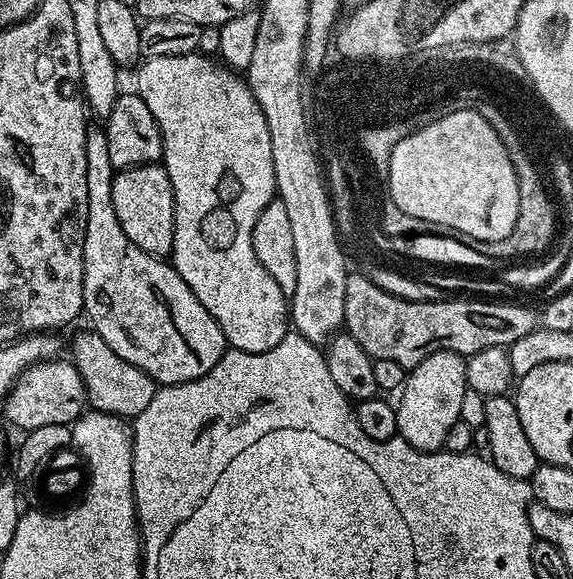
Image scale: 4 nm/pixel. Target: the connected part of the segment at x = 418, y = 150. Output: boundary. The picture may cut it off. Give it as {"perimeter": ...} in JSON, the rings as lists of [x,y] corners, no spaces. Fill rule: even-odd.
{"perimeter":[[[472,109],[455,110],[453,114],[449,114],[446,117],[422,124],[414,129],[411,135],[403,138],[393,148],[389,156],[389,189],[392,204],[397,204],[396,208],[400,212],[411,215],[415,219],[441,223],[444,226],[448,226],[454,234],[460,235],[462,238],[468,239],[473,243],[479,241],[498,241],[507,235],[511,235],[512,228],[515,227],[516,216],[519,215],[519,186],[516,182],[515,171],[512,169],[511,159],[508,158],[508,153],[492,125],[487,123],[487,120],[481,118]]]}

